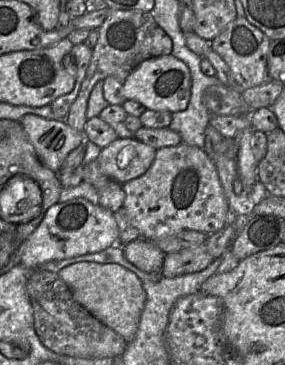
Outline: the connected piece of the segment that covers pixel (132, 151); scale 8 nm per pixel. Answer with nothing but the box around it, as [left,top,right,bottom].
[97,138,156,184]

